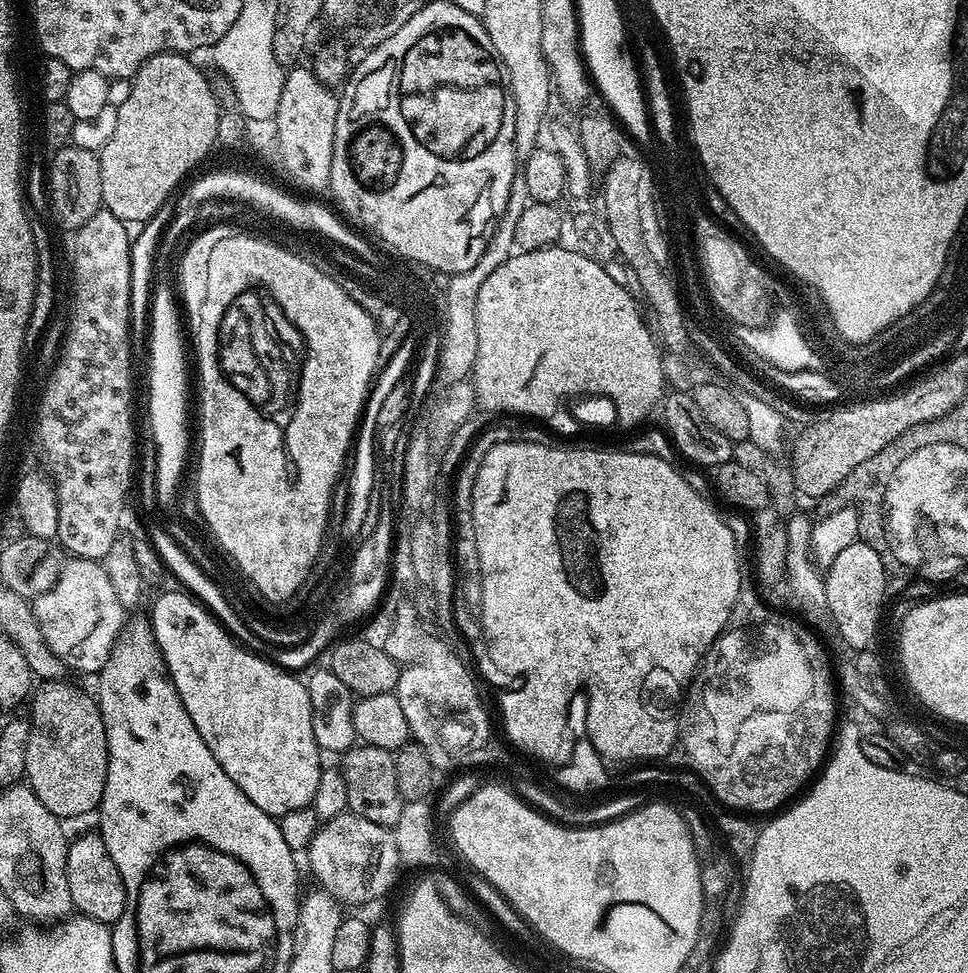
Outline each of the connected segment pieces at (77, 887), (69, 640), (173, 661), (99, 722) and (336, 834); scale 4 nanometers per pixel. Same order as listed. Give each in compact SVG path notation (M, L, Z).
M88 832L71 841L66 858L66 882L70 886L72 907L79 915L89 916L98 922L109 926L115 925L118 918L122 918L126 906L126 890L122 882L122 874L118 874L118 866L114 866L114 858L110 858L110 850L102 842L102 838L95 832Z
M69 559L53 588L35 598L34 609L46 646L72 672L100 673L126 623L126 610L99 560Z
M187 591L164 592L152 604L152 633L162 650L170 678L190 714L190 722L198 726L202 742L210 746L210 754L218 758L218 766L234 778L238 790L268 816L279 818L291 811L309 807L318 790L322 771L322 753L314 738L308 685L299 675L285 670L271 659L249 652L236 643L224 625Z
M68 680L43 681L30 700L32 730L25 744L27 785L61 820L78 818L99 807L109 768L105 720L99 703Z
M349 812L319 825L306 856L319 885L344 904L364 904L386 895L402 870L396 865L396 846L389 829Z

